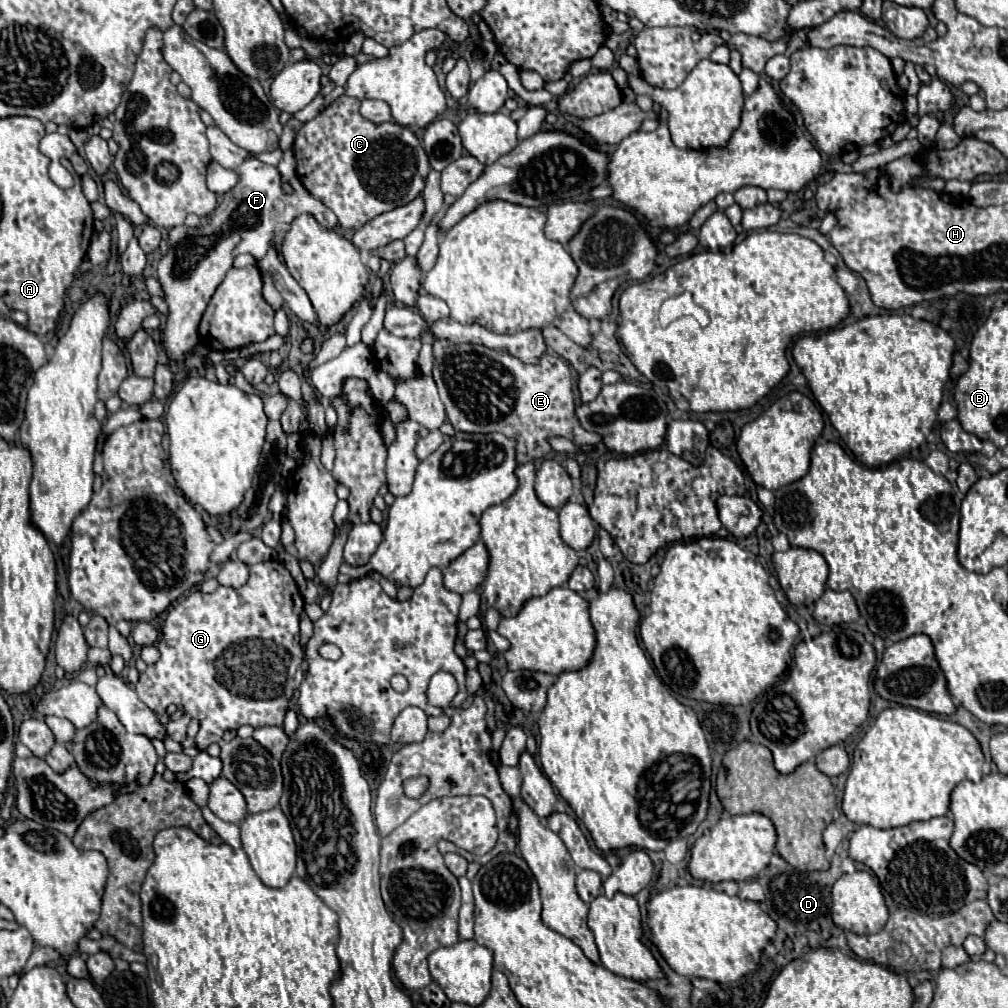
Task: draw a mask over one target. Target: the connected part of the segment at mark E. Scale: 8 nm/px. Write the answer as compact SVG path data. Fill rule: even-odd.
M440 338L434 340L432 350L432 378L438 386L448 422L460 432L502 432L508 438L518 440L518 464L542 460L552 452L548 442L552 436L564 436L574 444L602 442L600 434L584 430L576 418L572 372L564 358L548 352L542 356L538 366L526 366L524 362L518 362L518 358L510 358L510 354L490 350L486 346L456 346L450 340Z

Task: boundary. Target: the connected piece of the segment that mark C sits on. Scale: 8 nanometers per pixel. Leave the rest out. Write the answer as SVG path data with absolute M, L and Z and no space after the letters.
M340 96L336 102L326 106L314 120L302 124L294 140L296 156L296 176L306 186L306 190L326 204L336 216L340 228L358 230L372 218L390 212L398 206L404 206L418 198L424 190L424 180L430 172L428 156L410 128L394 126L394 122L374 124L360 116L360 100L350 96Z

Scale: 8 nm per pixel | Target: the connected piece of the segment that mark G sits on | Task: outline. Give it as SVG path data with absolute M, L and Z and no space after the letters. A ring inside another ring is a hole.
M278 558L250 566L248 582L240 588L218 586L212 594L192 592L168 610L158 642L160 660L148 666L136 684L140 700L152 710L166 710L170 704L180 704L188 718L200 722L196 736L198 750L206 750L212 742L220 742L226 730L236 730L244 724L252 728L282 726L290 700L304 680L304 650L298 636L302 610L302 594Z

